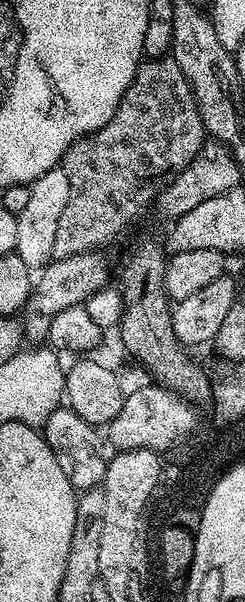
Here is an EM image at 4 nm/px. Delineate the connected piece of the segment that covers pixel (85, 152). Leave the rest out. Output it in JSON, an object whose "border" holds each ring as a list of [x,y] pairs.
{"border":[[[170,58],[145,59],[137,70],[136,77],[130,82],[118,110],[114,110],[110,122],[106,122],[106,126],[102,126],[97,132],[92,132],[80,140],[75,140],[66,150],[62,167],[66,178],[70,178],[70,198],[66,198],[66,206],[62,206],[62,218],[58,218],[58,230],[54,234],[53,257],[61,260],[89,250],[103,249],[105,247],[103,244],[110,243],[127,224],[134,223],[147,210],[148,203],[151,200],[153,203],[159,197],[160,193],[171,184],[173,176],[177,176],[182,170],[186,170],[186,166],[190,166],[190,162],[196,157],[200,147],[204,145],[205,139],[206,133],[202,122],[202,114],[198,110],[198,102],[194,98],[190,82],[186,82],[186,74],[182,74],[182,70],[178,70],[178,62],[174,62]]]}

